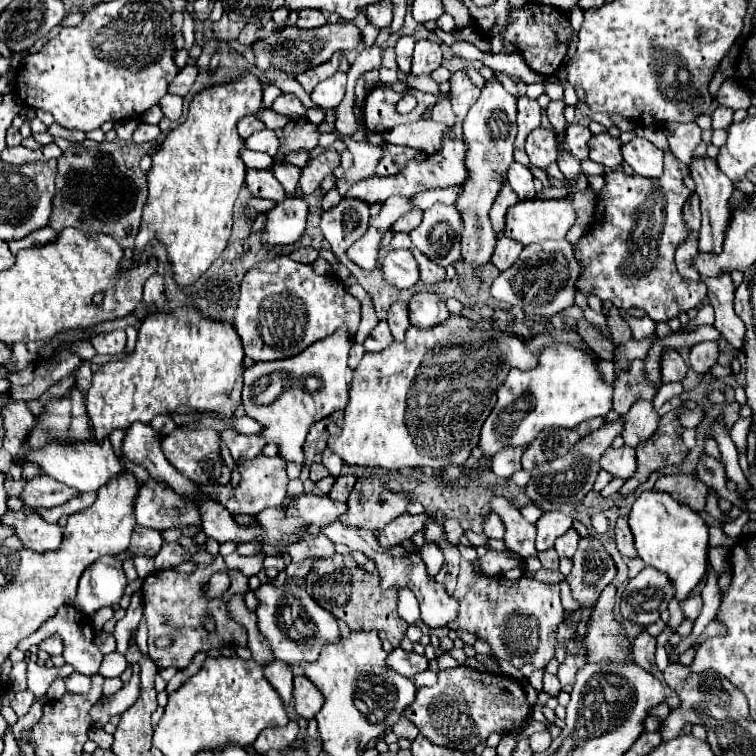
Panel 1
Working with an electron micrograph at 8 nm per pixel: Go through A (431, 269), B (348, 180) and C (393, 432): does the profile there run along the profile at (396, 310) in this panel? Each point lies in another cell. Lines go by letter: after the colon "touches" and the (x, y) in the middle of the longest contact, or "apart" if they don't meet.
A: apart
B: apart
C: touches (405, 335)

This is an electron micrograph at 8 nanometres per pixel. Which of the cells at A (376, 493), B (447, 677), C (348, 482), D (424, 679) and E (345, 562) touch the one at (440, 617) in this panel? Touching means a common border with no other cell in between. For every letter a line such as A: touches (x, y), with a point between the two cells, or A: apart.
A: touches (354, 526)
B: apart
C: apart
D: apart
E: touches (380, 586)

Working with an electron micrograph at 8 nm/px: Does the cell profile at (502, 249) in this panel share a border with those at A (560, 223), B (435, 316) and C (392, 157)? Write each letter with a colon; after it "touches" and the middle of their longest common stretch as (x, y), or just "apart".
A: touches (514, 239)
B: apart
C: apart

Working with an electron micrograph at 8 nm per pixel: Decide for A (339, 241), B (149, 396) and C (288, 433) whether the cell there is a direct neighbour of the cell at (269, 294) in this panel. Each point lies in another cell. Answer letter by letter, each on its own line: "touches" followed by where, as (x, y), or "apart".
A: apart
B: touches (240, 340)
C: touches (308, 346)

